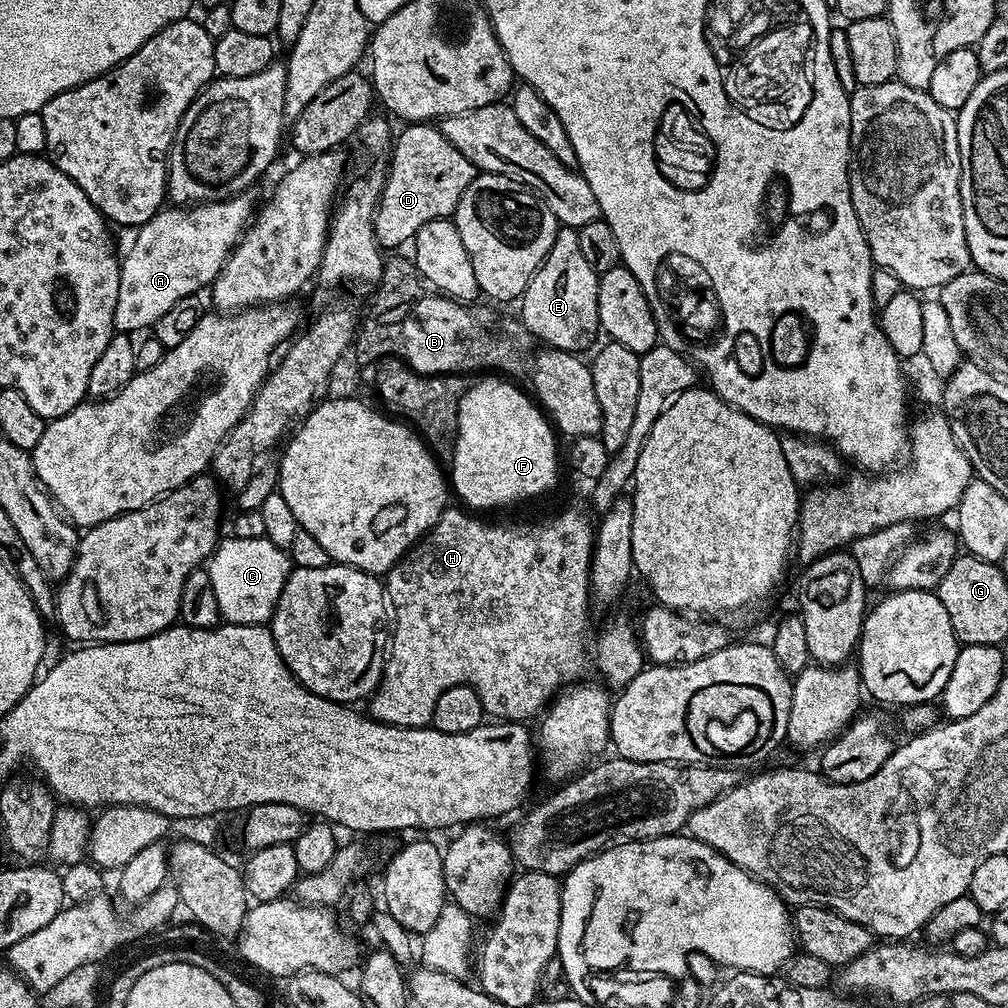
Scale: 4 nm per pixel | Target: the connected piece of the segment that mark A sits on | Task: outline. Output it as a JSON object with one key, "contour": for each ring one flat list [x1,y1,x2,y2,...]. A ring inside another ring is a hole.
{"contour":[[252,190,240,192,228,200,214,200,210,204,168,206,157,212,154,218,139,225,137,232,140,233,133,238,128,253,125,256,123,253,120,260,118,302,114,306,113,329,120,334,143,333,151,329,180,299,197,295,201,291,199,288,207,289,253,219,254,209,257,207,254,193]]}

